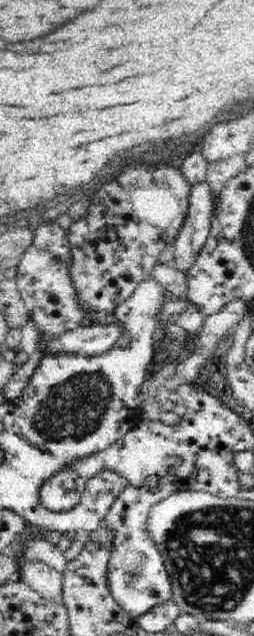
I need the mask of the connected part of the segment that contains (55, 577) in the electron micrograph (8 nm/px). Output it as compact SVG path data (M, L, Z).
M20 563L18 579L28 584L28 587L40 590L43 594L52 594L60 587L62 578L54 568L44 563Z

